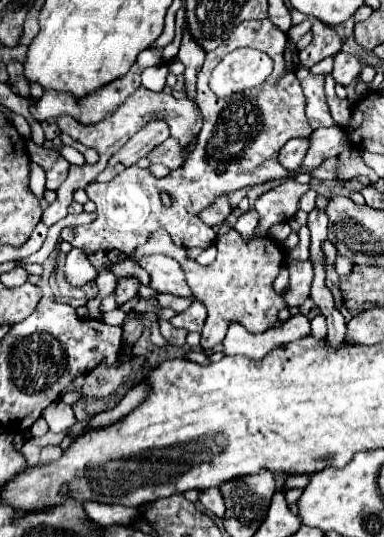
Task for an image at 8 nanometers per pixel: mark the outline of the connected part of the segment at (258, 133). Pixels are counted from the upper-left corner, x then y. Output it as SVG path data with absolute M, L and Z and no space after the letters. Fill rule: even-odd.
M270 19L242 21L218 49L206 55L204 67L198 73L194 103L202 111L206 123L186 163L162 179L154 177L150 169L132 165L116 175L110 183L90 183L90 187L86 187L86 195L96 203L96 221L90 225L66 227L62 229L60 239L84 251L96 271L110 271L114 263L132 259L136 247L146 243L150 231L156 229L166 229L178 247L206 249L214 243L216 233L200 221L198 211L212 205L212 201L222 193L232 193L240 187L274 179L288 179L290 171L278 163L278 151L286 141L294 137L306 137L312 133L312 129L304 115L302 85L296 73L286 73L286 61L282 57L286 39L288 35ZM238 47L252 47L268 53L274 61L274 71L252 91L242 91L230 99L218 99L208 87L210 73L218 65L218 57L224 57ZM162 191L170 195L170 207L160 201Z

